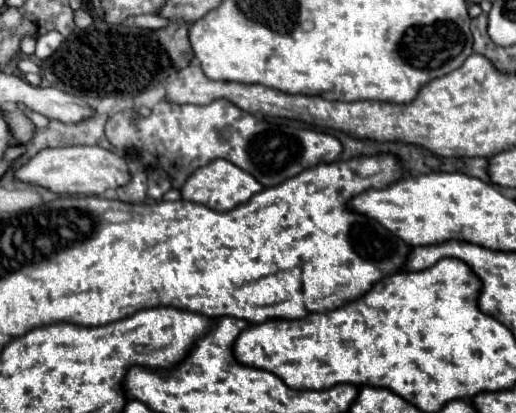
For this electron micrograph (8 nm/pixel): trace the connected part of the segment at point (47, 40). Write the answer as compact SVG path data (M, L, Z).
M49 31L49 33L41 35L41 37L37 37L37 51L35 51L35 55L41 61L45 61L47 57L51 57L59 49L61 43L63 43L63 37L57 31Z

